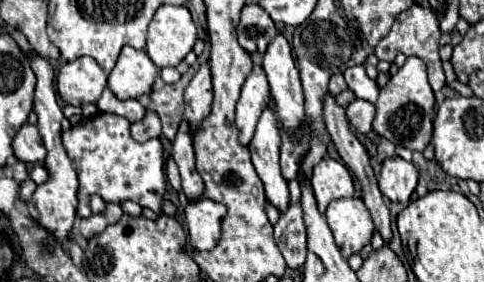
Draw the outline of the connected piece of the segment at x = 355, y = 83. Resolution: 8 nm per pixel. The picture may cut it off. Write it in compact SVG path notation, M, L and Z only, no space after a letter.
M358 65L358 67L350 67L344 71L344 79L348 83L348 89L354 91L354 95L358 99L364 99L368 103L376 103L378 99L378 93L380 93L380 87L374 79L370 79L364 71L364 65Z

